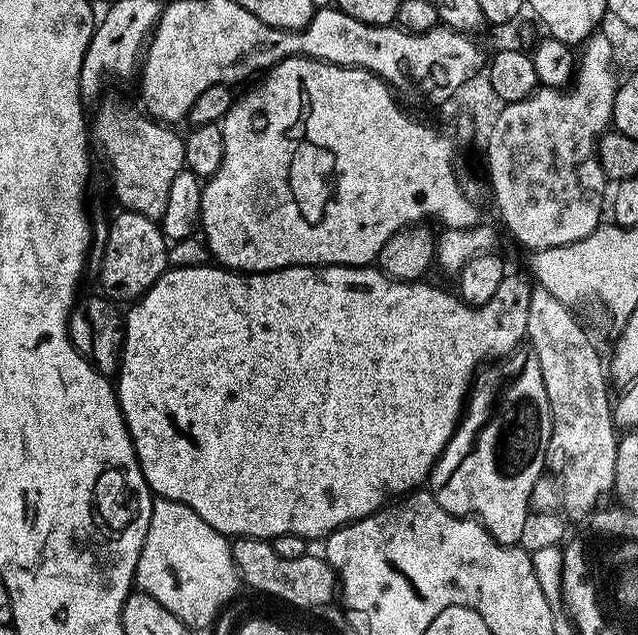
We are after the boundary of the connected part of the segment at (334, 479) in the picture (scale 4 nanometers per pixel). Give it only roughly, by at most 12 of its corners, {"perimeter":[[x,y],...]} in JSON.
{"perimeter":[[376,266],[169,267],[148,488],[315,542],[419,489],[485,362]]}

